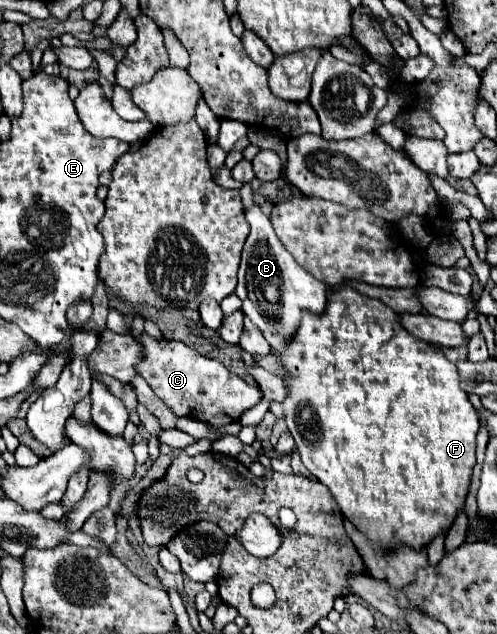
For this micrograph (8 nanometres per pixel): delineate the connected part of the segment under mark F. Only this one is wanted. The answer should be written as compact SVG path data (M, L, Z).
M340 289L336 293L330 293L326 311L320 317L304 313L292 343L282 355L276 357L286 365L290 373L290 379L284 379L290 389L290 397L286 397L286 401L282 403L286 409L284 421L288 425L288 431L296 441L296 449L302 457L304 467L310 471L310 475L314 475L322 485L330 489L342 515L350 523L354 523L356 529L362 531L370 541L378 543L384 551L394 551L400 545L408 545L416 551L422 551L434 537L446 533L452 527L456 515L464 509L464 499L468 495L472 481L472 469L476 465L476 433L478 433L478 415L472 403L468 401L468 395L462 393L460 389L456 365L450 363L442 355L442 351L438 351L434 345L418 341L408 331L404 331L402 325L398 325L398 315L386 309L386 305L382 305L380 301L372 301L364 295L358 295L358 291L352 289Z

